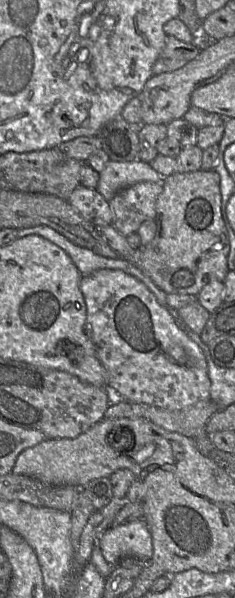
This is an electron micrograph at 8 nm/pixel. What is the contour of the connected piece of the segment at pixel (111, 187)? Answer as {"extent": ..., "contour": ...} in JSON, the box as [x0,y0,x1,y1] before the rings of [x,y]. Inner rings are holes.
{"extent":[96,160,164,201],"contour":[[[110,160],[100,173],[96,190],[110,201],[119,191],[136,183],[144,181],[162,183],[164,178],[150,166],[150,163],[140,160],[132,162]]]}

